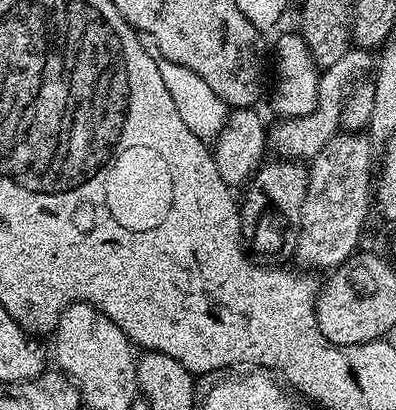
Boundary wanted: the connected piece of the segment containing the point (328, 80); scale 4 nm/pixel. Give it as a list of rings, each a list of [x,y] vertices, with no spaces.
[[[350,48],[342,60],[330,64],[320,75],[320,87],[318,88],[318,100],[314,112],[310,112],[301,118],[285,118],[277,121],[276,127],[268,130],[268,146],[276,149],[281,159],[284,160],[311,160],[335,134],[341,133],[340,117],[344,107],[344,99],[347,98],[350,87],[361,76],[373,69],[374,58],[369,51],[359,48]]]

